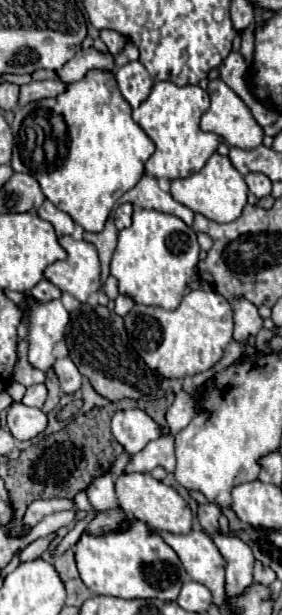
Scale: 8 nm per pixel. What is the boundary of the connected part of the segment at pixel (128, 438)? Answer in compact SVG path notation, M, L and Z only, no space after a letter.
M120 410L112 418L112 434L126 452L140 452L150 440L160 438L160 426L142 410Z

